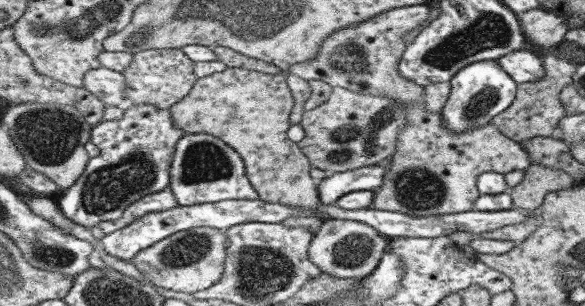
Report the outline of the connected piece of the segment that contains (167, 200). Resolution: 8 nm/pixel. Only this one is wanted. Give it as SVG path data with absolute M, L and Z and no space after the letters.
M169 187L157 193L150 193L149 195L142 196L141 199L134 201L131 205L125 208L122 216L113 221L100 221L100 227L106 234L113 233L126 225L129 225L134 219L141 217L149 212L165 211L178 205L173 192Z

